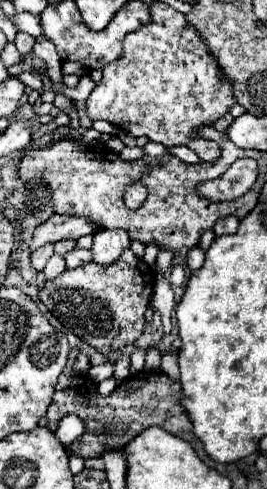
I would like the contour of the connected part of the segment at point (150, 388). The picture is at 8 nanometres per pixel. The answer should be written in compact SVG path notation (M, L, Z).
M71 349L69 351L65 371L61 373L61 379L59 379L59 383L55 387L53 403L49 405L49 411L45 415L47 421L49 421L49 429L51 431L55 431L59 421L63 419L63 415L69 415L69 413L77 415L85 423L85 433L79 439L75 439L73 443L65 445L69 455L79 455L83 459L101 457L107 451L123 449L145 427L157 425L157 427L163 427L169 433L181 437L183 441L191 443L191 447L197 451L197 455L201 457L203 463L207 463L213 469L221 469L223 471L223 467L219 463L209 459L209 455L203 449L203 443L195 437L193 425L191 425L187 413L179 405L181 385L177 381L169 379L159 369L155 369L155 371L141 371L137 375L129 375L123 383L117 385L117 389L111 395L103 397L97 391L97 383L87 373L75 373L77 355L79 355L79 349Z

